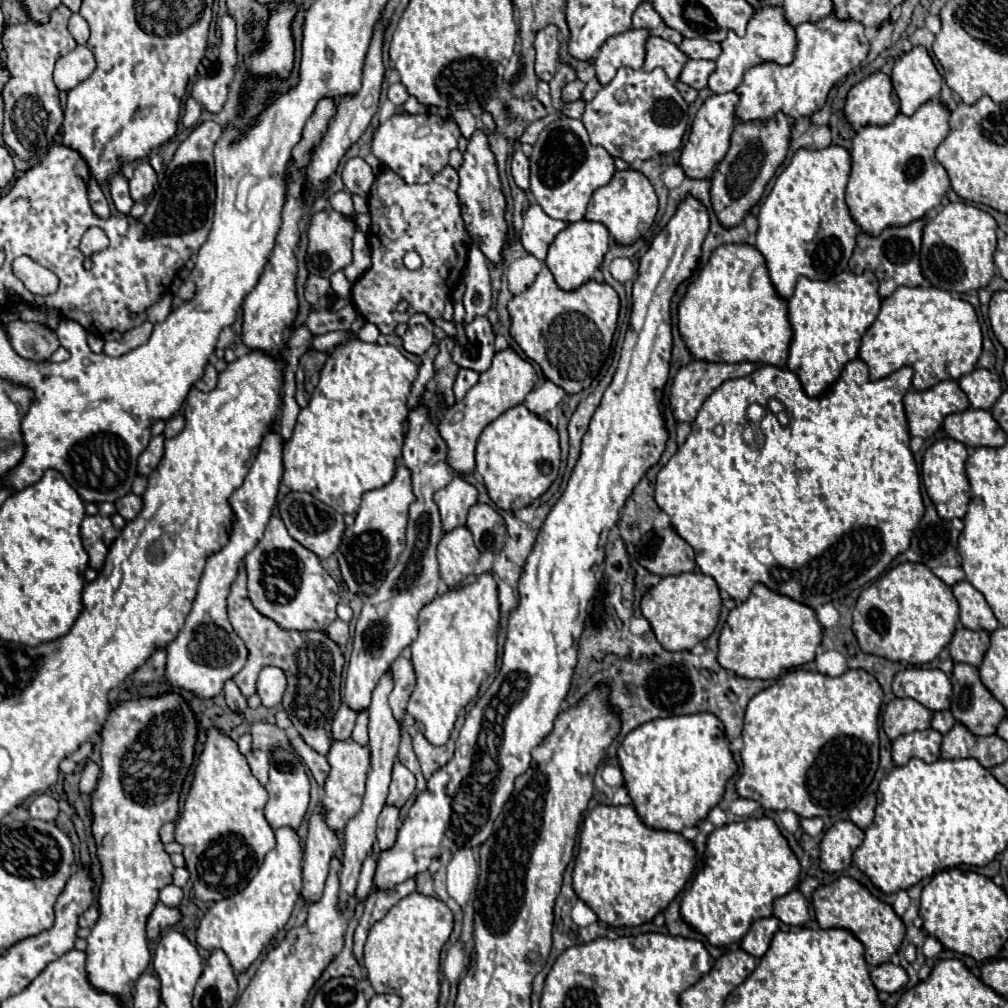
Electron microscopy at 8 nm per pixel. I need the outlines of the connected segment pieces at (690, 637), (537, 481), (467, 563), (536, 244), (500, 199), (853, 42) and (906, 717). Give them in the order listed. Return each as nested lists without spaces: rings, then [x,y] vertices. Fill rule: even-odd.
[[[687,572],[679,576],[665,576],[653,588],[649,588],[641,598],[641,612],[649,620],[657,642],[669,650],[691,650],[695,644],[709,638],[719,622],[721,596],[715,580],[701,572]]]
[[[519,404],[503,412],[481,432],[475,458],[475,470],[483,476],[489,498],[495,502],[495,506],[507,512],[517,512],[533,504],[533,500],[547,492],[551,482],[557,478],[559,438],[551,424],[531,414],[523,404]]]
[[[455,528],[443,534],[443,540],[437,548],[441,580],[449,588],[461,586],[461,582],[473,572],[473,564],[479,560],[479,550],[471,540],[467,528]]]
[[[533,204],[525,214],[525,228],[521,228],[521,244],[525,238],[525,250],[539,260],[545,260],[549,244],[555,236],[567,228],[567,222],[547,216],[539,204]]]
[[[475,132],[467,144],[463,154],[463,166],[459,172],[459,202],[461,202],[461,216],[465,220],[467,232],[475,236],[475,244],[487,256],[489,262],[497,262],[501,258],[503,244],[507,240],[507,222],[505,222],[505,196],[501,192],[501,182],[495,166],[495,156],[487,146],[487,136],[483,132]]]
[[[835,14],[827,16],[827,20],[819,24],[801,24],[801,32],[797,32],[797,50],[795,58],[789,66],[777,66],[777,64],[761,64],[759,68],[749,68],[743,76],[741,86],[737,86],[739,102],[735,106],[735,116],[739,122],[749,122],[749,120],[773,120],[775,114],[781,110],[783,114],[791,116],[795,124],[803,118],[811,118],[815,112],[819,112],[827,100],[829,90],[843,80],[855,66],[859,66],[869,52],[869,40],[865,40],[863,26],[853,20],[837,20]]]
[[[895,698],[883,712],[883,730],[889,740],[915,730],[927,730],[931,724],[931,712],[911,698]]]

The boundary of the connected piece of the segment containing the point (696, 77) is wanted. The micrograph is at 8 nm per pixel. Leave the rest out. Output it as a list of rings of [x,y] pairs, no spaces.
[[[689,60],[679,76],[681,82],[693,86],[695,90],[707,88],[707,80],[711,76],[711,72],[715,72],[717,64],[713,60]]]

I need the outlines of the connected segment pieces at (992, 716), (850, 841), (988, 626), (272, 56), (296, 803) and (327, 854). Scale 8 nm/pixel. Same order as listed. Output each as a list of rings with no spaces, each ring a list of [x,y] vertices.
[[[955,664],[953,676],[953,696],[951,714],[953,718],[967,726],[975,736],[995,734],[1001,720],[1007,716],[1005,708],[987,692],[979,680],[979,670],[969,664]]]
[[[843,820],[833,824],[819,844],[819,866],[823,872],[843,872],[851,866],[853,852],[863,842],[863,830],[855,828],[855,824]]]
[[[961,580],[953,586],[953,596],[959,602],[959,620],[969,630],[985,630],[993,632],[999,628],[997,618],[993,616],[989,604],[985,602],[983,594],[975,590],[969,582]]]
[[[281,2],[279,8],[275,8],[267,22],[267,36],[269,44],[265,50],[253,54],[247,58],[247,66],[257,76],[265,74],[277,74],[281,78],[287,78],[293,68],[293,38],[291,38],[291,20],[297,12],[297,6],[289,2]]]
[[[285,750],[271,752],[271,770],[269,770],[269,782],[265,788],[269,792],[269,802],[265,806],[265,818],[271,824],[271,828],[277,830],[277,828],[287,826],[291,830],[297,830],[303,822],[307,804],[309,804],[309,778],[305,774],[303,762],[299,760],[295,752],[285,752]]]
[[[313,814],[309,820],[309,836],[305,842],[303,858],[303,896],[307,900],[319,900],[323,884],[329,872],[329,860],[339,846],[339,838],[331,832],[321,814]]]

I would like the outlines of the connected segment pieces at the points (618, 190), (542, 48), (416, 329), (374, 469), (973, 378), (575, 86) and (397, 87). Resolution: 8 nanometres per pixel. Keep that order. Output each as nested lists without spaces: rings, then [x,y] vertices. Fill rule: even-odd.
[[[619,170],[607,186],[595,190],[595,194],[587,206],[585,220],[601,222],[617,244],[629,246],[629,244],[637,242],[651,228],[655,214],[657,214],[657,196],[655,196],[655,190],[649,184],[649,180],[639,172]]]
[[[545,26],[539,30],[537,40],[535,40],[535,50],[537,50],[537,60],[535,60],[535,72],[541,80],[549,82],[557,70],[559,64],[559,40],[557,40],[557,28],[555,26]]]
[[[415,324],[415,326],[409,326],[407,332],[403,334],[403,348],[411,354],[417,354],[417,356],[423,356],[425,350],[435,342],[435,336],[429,328],[425,328],[423,324]]]
[[[347,340],[345,344],[339,344],[323,366],[321,380],[309,404],[299,412],[293,436],[283,448],[283,484],[291,492],[309,492],[339,514],[355,514],[359,510],[361,496],[385,486],[395,474],[395,462],[401,456],[405,420],[409,414],[407,396],[415,378],[417,366],[391,344],[365,344],[361,340]]]
[[[977,368],[967,376],[959,378],[961,390],[969,398],[969,406],[975,410],[989,410],[1001,396],[1001,380],[995,372]]]
[[[579,79],[566,84],[561,91],[562,100],[566,103],[579,100],[579,98],[581,98],[583,88],[585,88],[585,83]]]
[[[397,82],[397,84],[389,86],[389,100],[391,100],[395,106],[403,104],[407,98],[409,98],[409,92],[403,88],[403,84],[401,84],[401,82]]]

